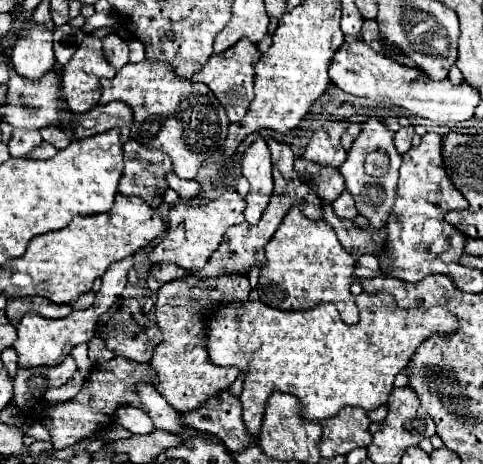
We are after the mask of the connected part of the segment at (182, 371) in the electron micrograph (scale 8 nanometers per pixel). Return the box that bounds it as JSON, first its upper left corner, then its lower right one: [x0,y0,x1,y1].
[152,276,250,412]

